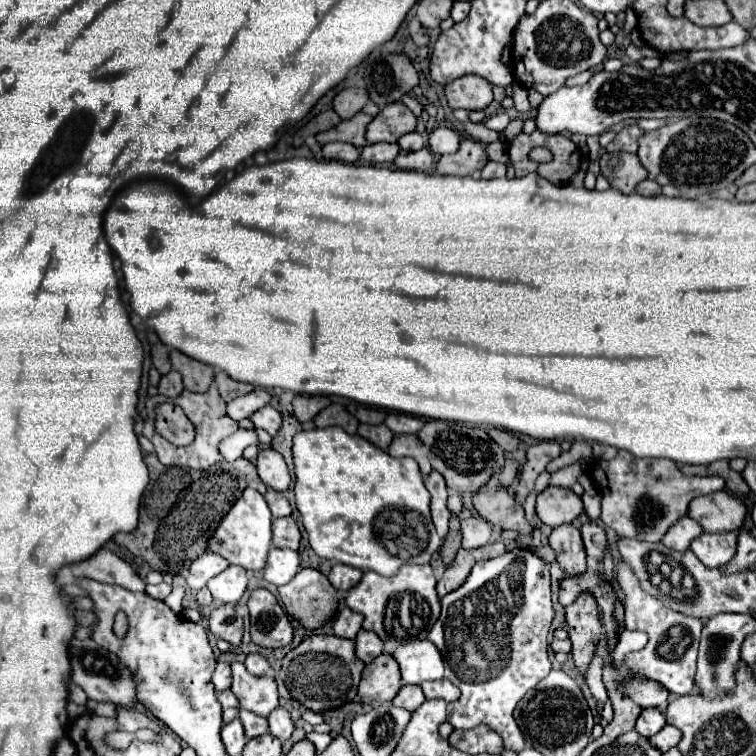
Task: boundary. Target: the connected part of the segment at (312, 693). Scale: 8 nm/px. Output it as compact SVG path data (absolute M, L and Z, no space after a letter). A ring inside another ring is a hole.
M337 635L305 637L295 649L291 649L283 657L285 685L291 697L315 713L337 709L353 701L357 695L363 667L365 665L355 655L355 643L351 639L341 639Z

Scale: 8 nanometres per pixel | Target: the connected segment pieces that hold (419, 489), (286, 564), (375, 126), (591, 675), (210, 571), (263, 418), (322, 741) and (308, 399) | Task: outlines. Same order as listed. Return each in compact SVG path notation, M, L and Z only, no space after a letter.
M315 427L315 429L309 429L309 431L299 431L293 437L293 463L295 463L295 475L297 475L297 481L295 481L295 505L297 505L299 513L301 513L303 527L309 533L309 543L311 543L311 547L315 549L315 553L319 557L333 559L333 561L339 561L339 563L345 563L345 565L351 565L351 567L357 567L357 569L371 569L371 571L375 571L375 573L379 573L383 577L391 577L391 575L397 573L397 569L401 565L405 565L405 563L429 563L431 555L435 551L439 551L441 539L439 539L439 535L435 531L435 525L433 525L431 513L429 513L431 495L423 485L423 475L421 475L419 465L415 463L415 459L411 459L411 457L395 459L389 453L375 447L371 441L367 441L367 439L363 439L359 435L349 435L341 427L325 427L325 429Z
M271 547L269 551L269 563L265 565L265 579L273 585L285 585L295 577L295 573L301 569L299 555L291 549L277 549Z
M399 101L385 105L383 111L369 123L367 141L369 143L397 143L401 135L415 131L417 117Z
M596 654L585 675L585 680L592 695L595 695L595 699L601 699L603 703L609 699L606 687L602 681L603 673L603 658Z
M205 553L205 555L201 555L195 563L191 563L191 567L189 567L189 577L187 577L187 585L189 585L193 591L203 589L211 577L219 575L219 573L225 571L227 567L229 567L229 563L227 563L227 559L223 559L221 555Z
M271 405L255 411L251 415L251 421L253 421L253 425L257 429L265 429L271 437L275 437L277 431L281 429L281 413L275 407L271 407Z
M317 731L309 733L307 739L317 747L317 751L323 751L323 749L331 743L331 737L329 737L329 735L325 735L325 733L317 733Z
M297 395L293 399L293 411L295 411L295 417L305 423L305 421L313 421L315 415L323 409L321 401L313 395Z

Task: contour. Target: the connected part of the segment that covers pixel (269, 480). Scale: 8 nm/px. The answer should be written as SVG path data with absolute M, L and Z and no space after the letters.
M263 449L259 451L257 457L257 471L261 481L275 489L275 491L287 491L289 483L291 483L291 475L287 471L287 463L281 457L281 453L277 453L275 449Z

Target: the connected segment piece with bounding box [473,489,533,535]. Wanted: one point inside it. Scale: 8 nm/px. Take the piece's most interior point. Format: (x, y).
(498, 507)

